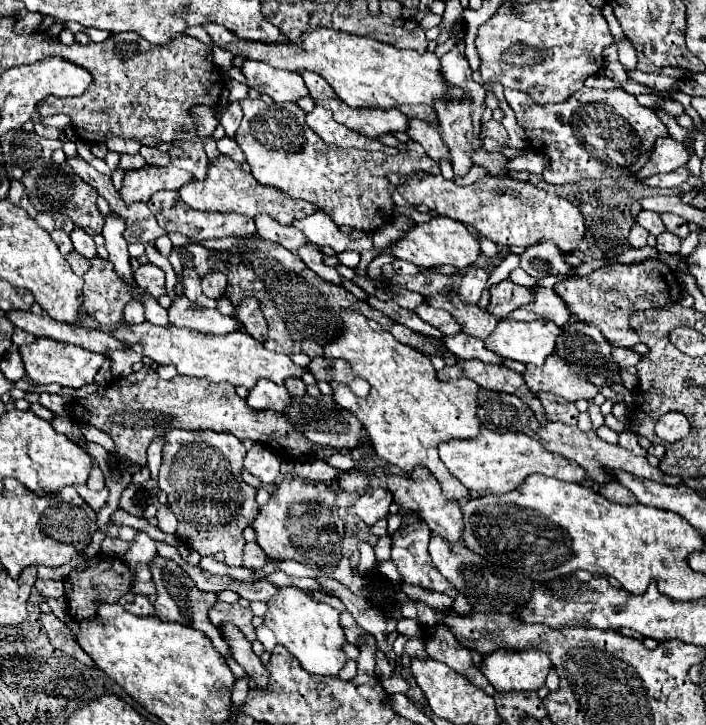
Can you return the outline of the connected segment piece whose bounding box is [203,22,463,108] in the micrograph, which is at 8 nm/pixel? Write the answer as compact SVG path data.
M209 22L203 26L205 32L211 36L213 44L219 48L243 56L247 60L259 60L273 68L281 70L311 70L327 80L327 84L337 92L337 96L349 106L379 106L379 108L393 108L399 104L429 104L433 100L449 100L461 98L463 92L457 88L449 88L439 72L439 58L433 52L417 54L415 50L399 50L395 46L377 42L373 38L355 36L347 32L335 32L329 28L315 28L305 30L301 34L301 42L253 42L241 40L231 34L225 26L217 26Z

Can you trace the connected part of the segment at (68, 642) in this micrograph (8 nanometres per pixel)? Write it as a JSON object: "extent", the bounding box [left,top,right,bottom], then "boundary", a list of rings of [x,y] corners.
{"extent":[39,614,95,666],"boundary":[[[41,614],[39,620],[41,620],[43,628],[47,630],[49,642],[51,642],[57,650],[61,650],[61,652],[77,658],[79,662],[83,662],[83,664],[87,664],[87,666],[95,666],[93,660],[91,660],[91,658],[83,652],[83,648],[77,644],[77,640],[73,638],[71,630],[69,630],[61,620],[57,620],[53,614]]]}

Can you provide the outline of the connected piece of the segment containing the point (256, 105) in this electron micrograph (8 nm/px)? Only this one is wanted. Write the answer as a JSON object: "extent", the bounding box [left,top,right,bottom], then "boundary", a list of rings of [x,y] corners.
{"extent":[235,98,397,232],"boundary":[[[245,98],[241,108],[245,116],[235,140],[261,186],[273,186],[289,198],[311,202],[337,226],[349,224],[363,232],[379,230],[393,216],[391,194],[395,186],[385,174],[397,170],[397,156],[323,142],[305,124],[305,112],[295,104],[265,104],[263,100]]]}

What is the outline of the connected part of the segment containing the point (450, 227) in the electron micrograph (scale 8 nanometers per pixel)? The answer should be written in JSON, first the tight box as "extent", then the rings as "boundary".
{"extent":[379,216,479,270],"boundary":[[[433,216],[429,222],[417,222],[413,224],[405,236],[401,240],[397,240],[395,244],[391,244],[385,250],[379,250],[379,254],[391,254],[395,258],[401,260],[409,260],[415,266],[423,268],[437,268],[443,264],[451,264],[457,270],[469,268],[477,256],[479,256],[479,242],[473,238],[473,234],[467,230],[465,224],[457,222],[457,220],[449,220],[445,216]]]}

